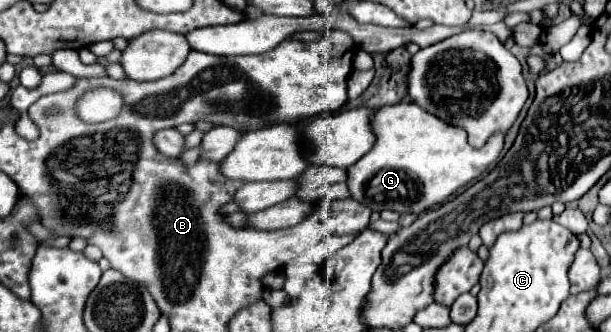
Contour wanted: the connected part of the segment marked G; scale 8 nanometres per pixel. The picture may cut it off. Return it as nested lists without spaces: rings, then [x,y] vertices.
[[[399,102],[393,106],[381,106],[375,112],[373,128],[377,144],[367,156],[363,156],[355,166],[349,168],[349,188],[353,188],[353,198],[369,206],[371,210],[395,210],[399,214],[421,214],[435,204],[443,204],[459,188],[469,184],[487,172],[487,168],[499,158],[505,142],[503,132],[495,132],[481,148],[473,148],[467,142],[467,132],[459,126],[451,126],[441,118],[419,108],[415,102]]]

